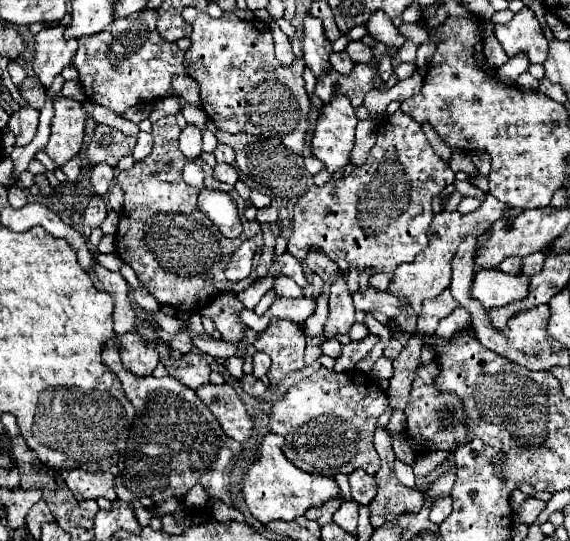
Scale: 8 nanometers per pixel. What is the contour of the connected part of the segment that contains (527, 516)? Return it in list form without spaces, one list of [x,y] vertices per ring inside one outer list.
[[[528,497],[528,501],[518,509],[518,521],[530,525],[542,513],[544,507],[546,507],[544,501],[538,501],[536,497]]]

